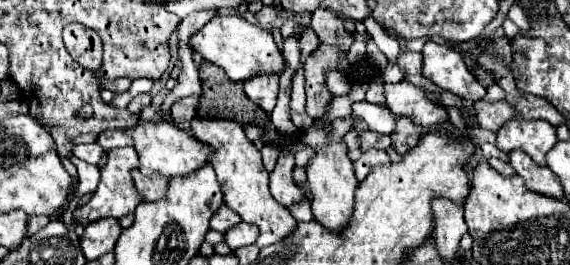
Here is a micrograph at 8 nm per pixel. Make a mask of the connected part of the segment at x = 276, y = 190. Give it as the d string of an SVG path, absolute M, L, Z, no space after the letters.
M282 151L276 169L270 173L272 197L284 207L290 207L306 199L304 189L292 179L292 169L294 169L294 155L290 151Z

